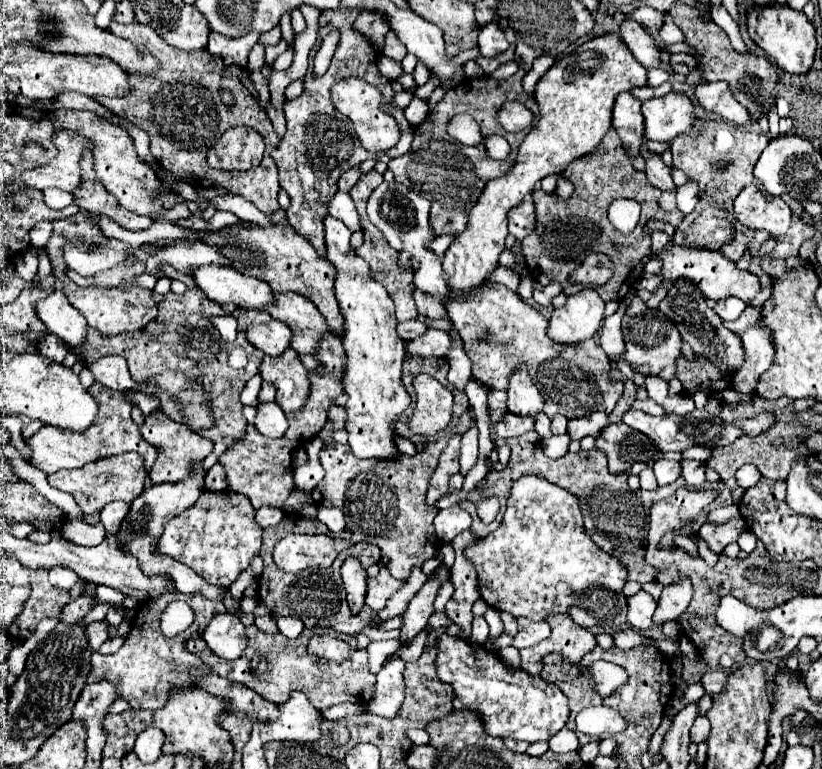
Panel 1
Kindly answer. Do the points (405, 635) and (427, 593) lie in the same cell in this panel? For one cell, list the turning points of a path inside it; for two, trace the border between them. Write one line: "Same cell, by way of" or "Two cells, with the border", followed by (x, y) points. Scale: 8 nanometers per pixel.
Same cell, by way of (413, 614)

